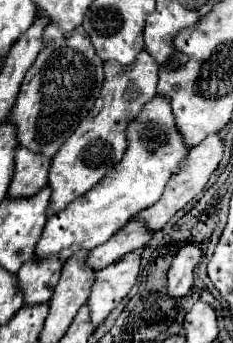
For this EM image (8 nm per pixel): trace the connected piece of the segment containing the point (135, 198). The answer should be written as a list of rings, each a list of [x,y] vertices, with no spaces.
[[[155,95],[129,123],[123,159],[109,169],[109,173],[93,189],[47,219],[45,231],[35,247],[35,257],[59,255],[63,261],[67,261],[81,249],[95,249],[97,245],[109,241],[137,213],[157,203],[167,181],[181,169],[187,155],[189,145],[183,141],[175,125],[169,97]]]

